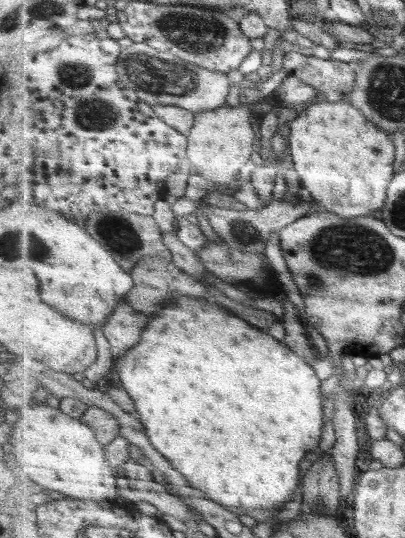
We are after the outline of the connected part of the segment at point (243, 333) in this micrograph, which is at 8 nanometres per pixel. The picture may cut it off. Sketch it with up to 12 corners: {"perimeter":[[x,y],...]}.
{"perimeter":[[181,295],[116,364],[153,445],[213,501],[278,509],[323,379]]}

